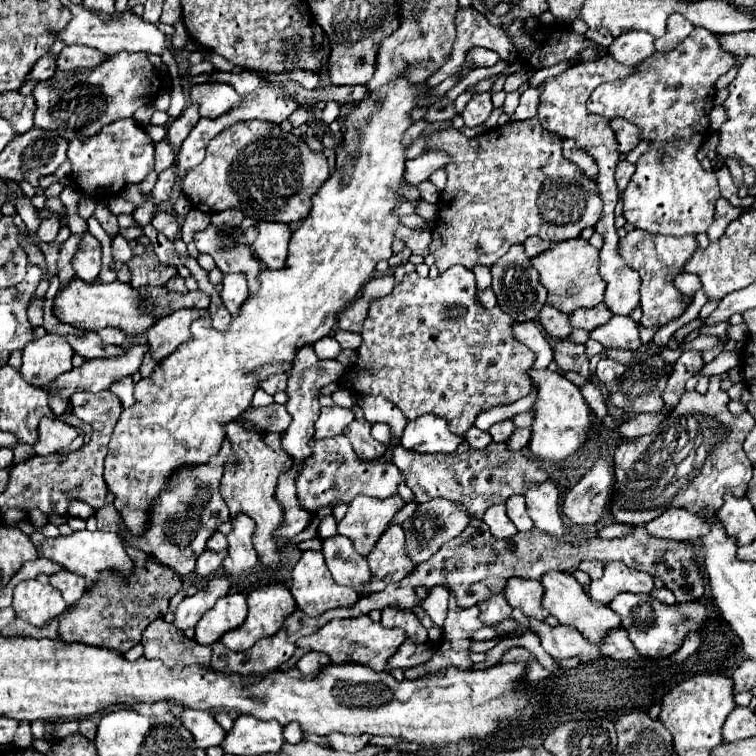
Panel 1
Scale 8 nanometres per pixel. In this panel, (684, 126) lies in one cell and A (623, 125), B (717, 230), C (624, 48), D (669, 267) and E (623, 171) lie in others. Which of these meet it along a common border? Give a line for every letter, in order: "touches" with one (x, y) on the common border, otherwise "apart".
A: touches (628, 120)
B: touches (714, 213)
C: touches (647, 56)
D: touches (664, 233)
E: touches (629, 180)

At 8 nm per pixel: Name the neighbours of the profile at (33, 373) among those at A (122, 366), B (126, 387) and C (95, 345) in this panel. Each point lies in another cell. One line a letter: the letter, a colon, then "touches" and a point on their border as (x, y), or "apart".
A: touches (58, 376)
B: apart
C: touches (68, 343)

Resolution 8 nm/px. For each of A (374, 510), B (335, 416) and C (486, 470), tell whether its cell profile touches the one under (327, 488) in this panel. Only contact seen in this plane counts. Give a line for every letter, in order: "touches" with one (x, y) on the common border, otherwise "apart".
A: touches (372, 496)
B: touches (328, 437)
C: touches (399, 470)

